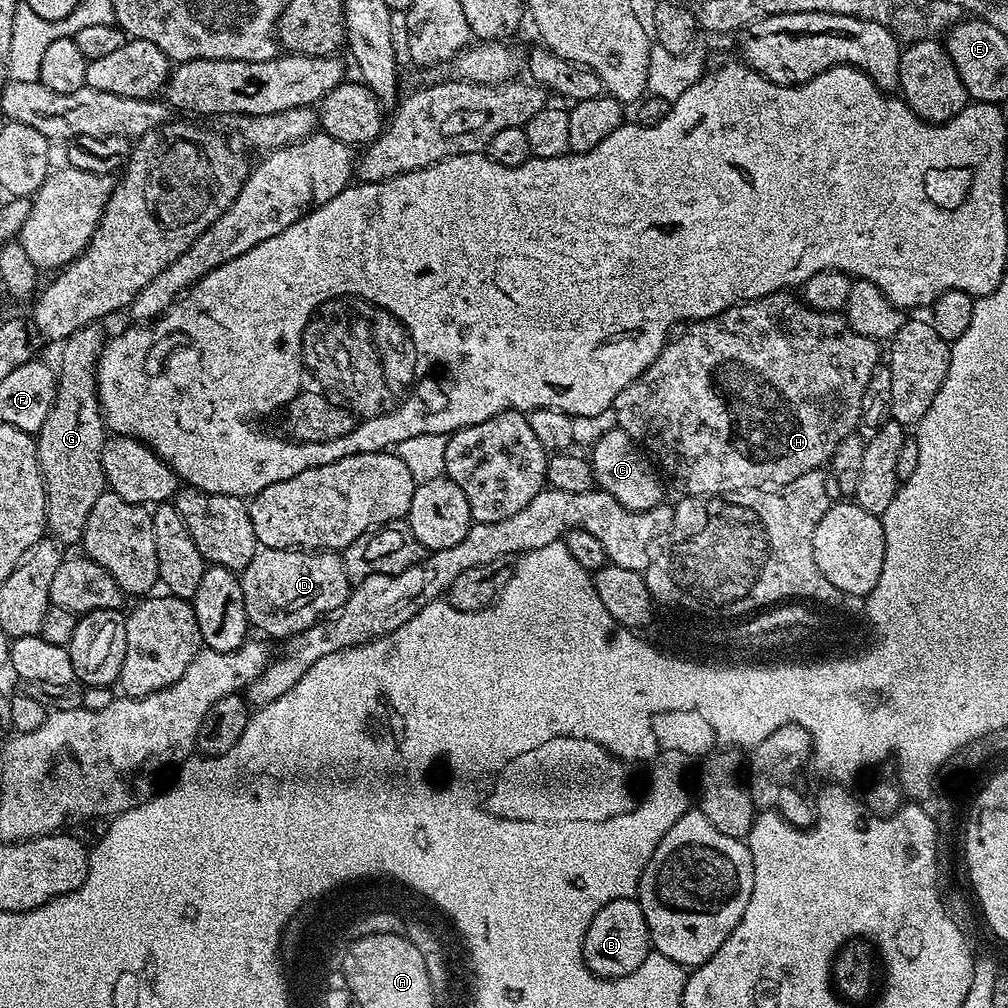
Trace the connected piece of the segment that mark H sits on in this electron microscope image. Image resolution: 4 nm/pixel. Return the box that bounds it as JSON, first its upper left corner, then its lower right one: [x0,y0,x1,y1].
[610,290,881,496]

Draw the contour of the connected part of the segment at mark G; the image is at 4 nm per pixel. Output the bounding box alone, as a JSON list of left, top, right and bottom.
[35,332,106,546]

